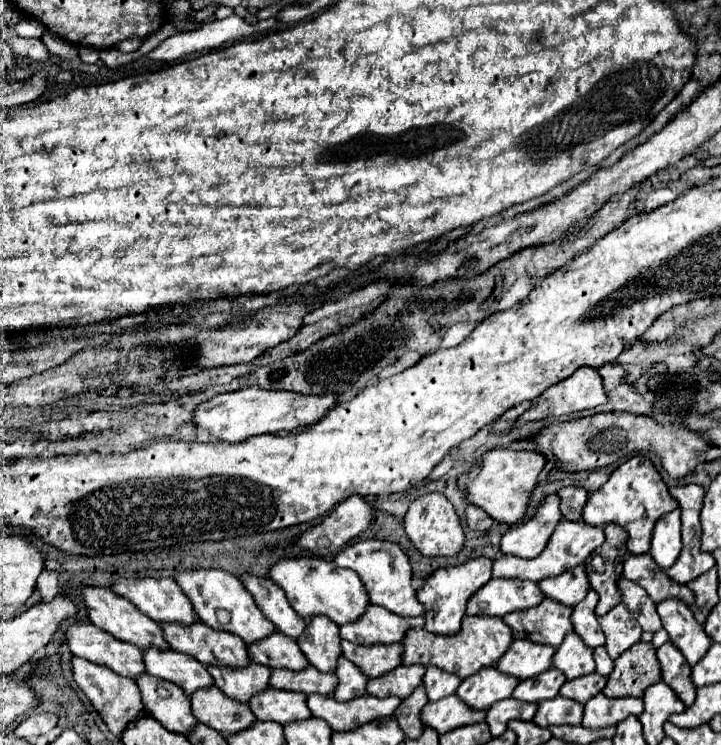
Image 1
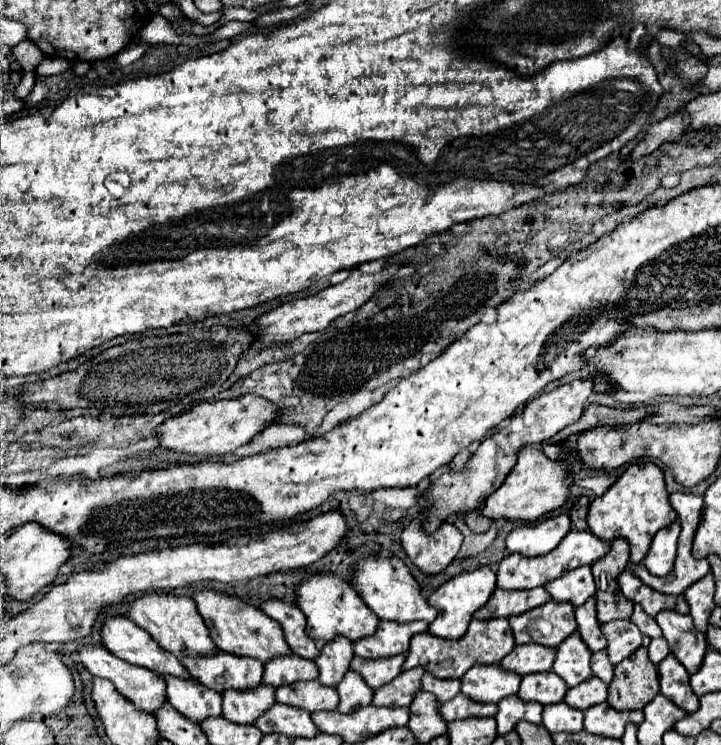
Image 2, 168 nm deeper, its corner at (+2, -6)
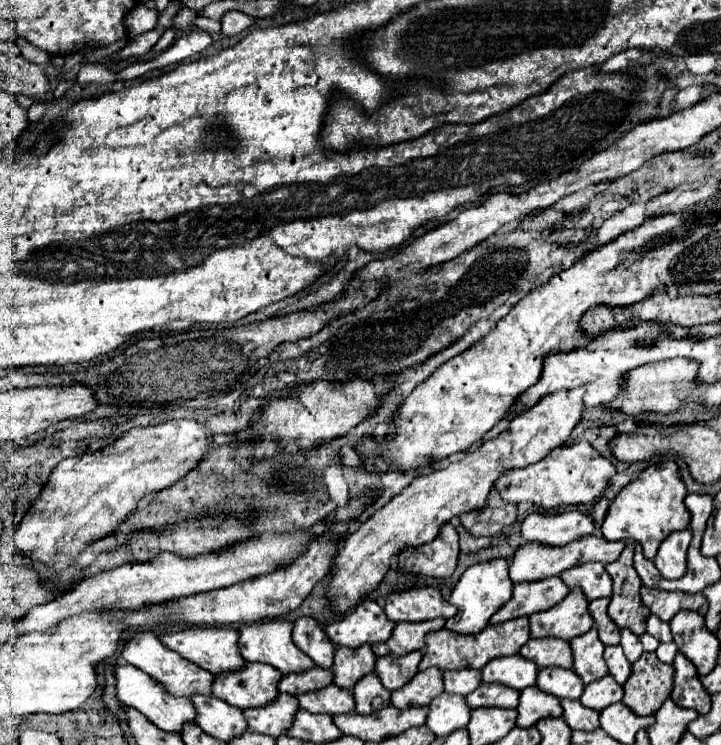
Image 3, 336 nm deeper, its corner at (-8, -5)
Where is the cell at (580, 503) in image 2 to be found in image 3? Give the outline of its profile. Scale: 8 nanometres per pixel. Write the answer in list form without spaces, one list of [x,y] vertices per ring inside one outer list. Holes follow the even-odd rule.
[[[600,499],[600,501],[592,507],[592,511],[590,511],[590,517],[596,521],[596,525],[598,525],[598,527],[602,525],[602,521],[604,521],[604,517],[606,517],[608,505],[610,505],[610,501],[608,501],[608,499]]]

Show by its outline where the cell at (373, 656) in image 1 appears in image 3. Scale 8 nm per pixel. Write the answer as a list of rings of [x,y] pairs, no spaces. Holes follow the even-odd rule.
[[[408,653],[404,657],[378,657],[376,659],[376,675],[380,677],[382,685],[390,691],[400,689],[406,685],[416,673],[418,673],[418,663],[422,659],[422,653]]]

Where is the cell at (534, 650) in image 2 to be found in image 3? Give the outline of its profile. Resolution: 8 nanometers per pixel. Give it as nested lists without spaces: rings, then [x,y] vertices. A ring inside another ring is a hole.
[[[542,637],[542,639],[530,639],[522,649],[520,655],[534,661],[540,669],[542,667],[572,667],[572,649],[566,639],[556,637]]]

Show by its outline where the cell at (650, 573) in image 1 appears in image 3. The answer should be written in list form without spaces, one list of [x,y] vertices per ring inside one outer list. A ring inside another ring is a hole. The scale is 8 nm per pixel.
[[[642,587],[640,591],[642,603],[660,619],[660,621],[670,621],[678,611],[690,609],[698,611],[700,605],[704,605],[704,595],[702,593],[682,593],[682,591],[660,591],[660,589],[650,589]]]

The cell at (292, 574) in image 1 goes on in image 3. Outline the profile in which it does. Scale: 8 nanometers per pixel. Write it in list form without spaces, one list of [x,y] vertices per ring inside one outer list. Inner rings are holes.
[[[360,603],[352,613],[336,619],[332,625],[326,627],[326,633],[332,643],[344,647],[360,647],[364,643],[382,643],[388,641],[394,623],[384,615],[384,609],[372,603]]]

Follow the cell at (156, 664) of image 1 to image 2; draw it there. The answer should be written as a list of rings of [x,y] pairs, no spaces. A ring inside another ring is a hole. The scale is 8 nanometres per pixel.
[[[164,676],[170,704],[194,722],[222,714],[220,694],[198,684],[198,680],[180,680],[178,676]]]

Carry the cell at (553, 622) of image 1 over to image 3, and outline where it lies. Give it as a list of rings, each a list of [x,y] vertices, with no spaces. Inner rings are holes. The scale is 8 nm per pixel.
[[[576,587],[552,609],[534,613],[530,617],[530,635],[532,637],[552,635],[570,641],[578,635],[584,635],[592,625],[594,619],[588,613],[588,599],[584,599],[584,593],[580,591],[580,587]]]

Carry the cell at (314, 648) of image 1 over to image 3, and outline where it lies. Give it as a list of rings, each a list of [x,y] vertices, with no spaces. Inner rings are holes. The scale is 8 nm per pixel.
[[[368,645],[356,647],[356,651],[352,651],[350,647],[338,647],[332,665],[334,685],[352,691],[360,677],[374,671],[374,663],[376,663],[376,655]]]

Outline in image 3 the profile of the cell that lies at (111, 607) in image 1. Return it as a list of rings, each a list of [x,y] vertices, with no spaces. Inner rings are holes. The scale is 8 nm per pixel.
[[[144,631],[144,633],[136,633],[128,643],[126,649],[122,651],[122,657],[142,669],[144,673],[150,673],[152,679],[156,679],[158,683],[164,685],[164,689],[174,695],[174,697],[192,697],[192,695],[212,695],[212,683],[214,683],[214,675],[204,671],[202,667],[194,665],[192,661],[184,659],[182,655],[178,655],[176,651],[168,649],[166,645],[162,645],[162,641],[152,633],[152,631]]]

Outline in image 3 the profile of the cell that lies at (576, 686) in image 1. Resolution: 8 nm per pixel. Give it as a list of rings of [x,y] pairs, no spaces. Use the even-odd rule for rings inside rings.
[[[606,675],[598,681],[592,681],[590,685],[586,685],[584,689],[584,695],[580,697],[580,701],[590,707],[590,709],[596,709],[596,711],[602,711],[604,707],[616,703],[616,701],[622,701],[622,685],[618,685],[612,675]]]

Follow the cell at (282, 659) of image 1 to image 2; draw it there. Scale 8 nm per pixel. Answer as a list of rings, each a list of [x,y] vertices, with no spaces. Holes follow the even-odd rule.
[[[286,654],[286,656],[276,656],[264,664],[262,682],[278,688],[300,680],[314,680],[316,676],[318,676],[318,668],[312,660],[300,658],[296,654]]]

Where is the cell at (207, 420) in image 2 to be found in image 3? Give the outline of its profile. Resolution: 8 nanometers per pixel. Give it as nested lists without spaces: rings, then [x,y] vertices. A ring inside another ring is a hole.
[[[176,419],[154,427],[130,429],[96,453],[60,461],[14,535],[18,551],[26,557],[54,563],[58,571],[66,569],[88,543],[112,533],[144,495],[174,485],[194,469],[210,445],[212,437],[206,437],[204,425]]]

